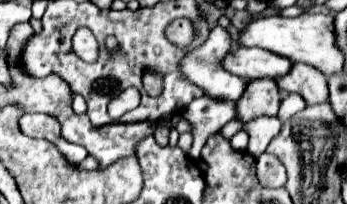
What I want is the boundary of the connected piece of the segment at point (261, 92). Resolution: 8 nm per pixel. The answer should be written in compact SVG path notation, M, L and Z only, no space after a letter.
M256 78L246 82L246 90L242 98L236 102L238 114L234 118L242 118L242 122L250 122L250 118L258 116L276 116L280 106L280 92L274 80Z

